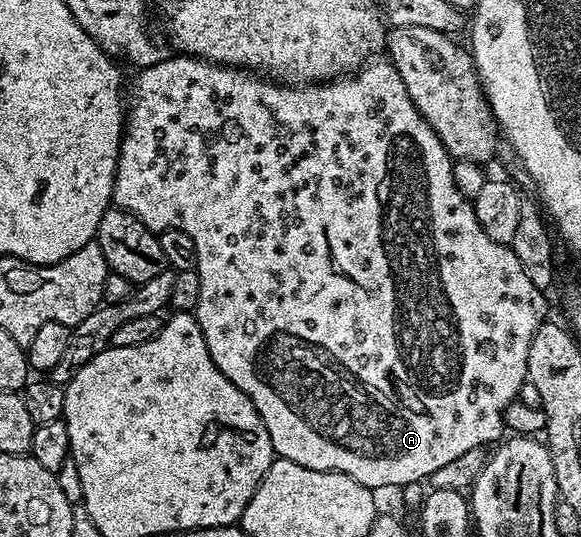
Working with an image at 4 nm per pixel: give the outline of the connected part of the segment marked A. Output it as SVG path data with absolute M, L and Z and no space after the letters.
M185 53L171 54L156 65L141 68L135 74L138 76L134 79L134 88L131 91L129 88L128 91L128 110L124 115L124 130L118 154L118 168L114 178L112 203L115 208L129 211L131 215L135 215L149 231L161 233L180 229L184 233L188 233L188 237L192 237L192 241L196 244L197 272L200 281L200 297L196 314L200 329L204 333L204 341L208 345L208 353L214 364L220 369L220 373L224 373L224 377L228 377L228 381L232 381L232 385L236 385L236 389L245 393L252 401L256 413L260 413L260 417L264 421L264 429L268 429L268 437L272 441L272 449L277 458L296 461L296 465L304 465L304 469L339 471L360 481L360 485L371 489L379 489L378 487L405 489L429 480L430 475L436 473L436 469L448 465L448 461L456 461L456 457L468 453L468 449L485 448L486 443L494 445L503 438L506 407L518 399L518 391L522 383L528 379L526 370L528 369L528 349L532 345L532 337L536 337L536 329L540 329L540 325L547 322L548 319L548 315L546 315L547 296L532 285L528 273L524 273L524 265L520 265L520 261L516 261L516 253L513 249L505 243L492 241L492 237L488 237L488 233L484 233L484 229L480 229L480 221L476 219L473 202L466 199L464 193L460 193L460 189L456 189L456 181L452 181L454 165L450 154L444 149L440 137L436 137L436 133L428 125L428 121L424 121L424 117L416 109L416 105L412 101L412 97L408 95L408 89L400 77L400 73L394 68L394 64L389 61L378 62L371 61L361 69L337 79L305 85L279 85L277 82L267 81L245 69L224 67L221 63L209 63L207 59L196 59Z

